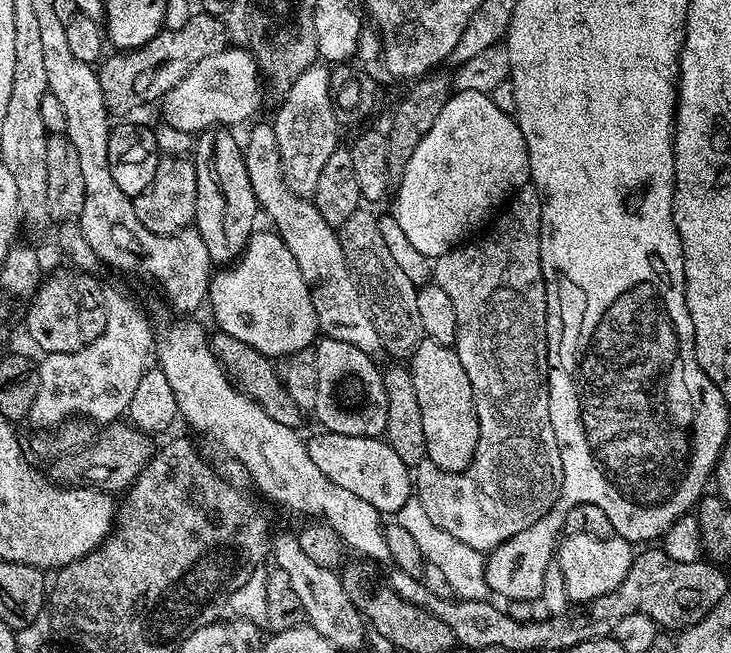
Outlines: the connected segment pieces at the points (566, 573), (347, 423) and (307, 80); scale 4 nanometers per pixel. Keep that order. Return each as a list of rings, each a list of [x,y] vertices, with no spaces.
[[[588,534],[564,536],[559,541],[554,557],[555,563],[559,564],[562,570],[569,601],[577,604],[602,598],[602,594],[610,594],[610,590],[614,590],[622,582],[622,578],[626,578],[633,559],[633,545],[615,534],[606,538],[590,538]]]
[[[321,339],[314,348],[318,362],[318,402],[314,415],[325,432],[346,434],[354,438],[384,436],[386,430],[386,386],[381,369],[369,353],[350,346],[350,342]]]
[[[320,62],[302,70],[302,74],[298,74],[294,86],[290,86],[290,90],[283,93],[281,100],[284,101],[281,102],[280,109],[276,112],[276,120],[274,119],[272,124],[274,134],[278,134],[278,150],[282,154],[282,170],[284,171],[286,186],[296,192],[297,195],[305,198],[311,197],[315,193],[318,178],[322,175],[322,166],[326,166],[330,154],[334,154],[338,147],[338,141],[336,141],[338,113],[336,105],[332,103],[331,77],[331,71]]]

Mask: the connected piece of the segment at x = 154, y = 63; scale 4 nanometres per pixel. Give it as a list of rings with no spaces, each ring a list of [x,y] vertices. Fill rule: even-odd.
[[[200,10],[189,18],[182,29],[161,30],[157,36],[150,38],[150,42],[146,42],[146,46],[113,51],[113,56],[109,55],[98,68],[104,105],[113,117],[127,117],[124,116],[127,112],[147,102],[151,92],[156,98],[164,97],[194,70],[194,66],[198,66],[198,62],[202,62],[202,58],[223,52],[229,44],[223,19]]]

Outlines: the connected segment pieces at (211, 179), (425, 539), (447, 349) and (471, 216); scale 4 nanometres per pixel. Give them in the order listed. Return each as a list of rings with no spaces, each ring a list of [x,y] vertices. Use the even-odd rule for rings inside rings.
[[[224,126],[208,128],[199,133],[194,144],[194,163],[198,178],[194,227],[198,234],[202,234],[202,242],[206,242],[206,251],[210,253],[213,265],[216,266],[227,266],[242,255],[248,239],[257,227],[258,205],[250,186],[250,174],[246,174],[244,149],[232,132],[235,131]]]
[[[415,498],[408,500],[406,506],[395,513],[395,523],[401,524],[405,530],[410,530],[414,542],[418,542],[418,550],[422,550],[425,561],[436,564],[442,569],[446,582],[450,582],[453,593],[461,600],[486,600],[489,599],[485,553],[474,550],[474,546],[466,546],[466,542],[458,542],[452,534],[446,534],[446,530],[438,530],[433,520],[426,514],[422,502]]]
[[[423,339],[410,358],[410,371],[414,382],[414,394],[418,394],[418,410],[422,410],[422,430],[426,434],[426,459],[447,472],[461,472],[470,466],[474,458],[474,446],[478,446],[478,414],[474,402],[474,390],[462,362],[458,362],[455,347],[445,346],[430,339]]]
[[[453,91],[411,155],[396,188],[394,214],[398,218],[398,226],[402,226],[410,243],[430,258],[446,254],[465,243],[488,215],[491,217],[513,192],[529,183],[532,171],[522,130],[515,119],[509,113],[507,116],[492,99],[486,92]]]

